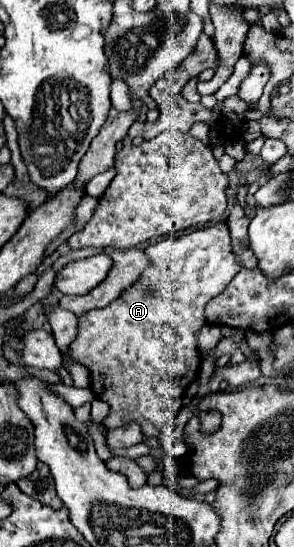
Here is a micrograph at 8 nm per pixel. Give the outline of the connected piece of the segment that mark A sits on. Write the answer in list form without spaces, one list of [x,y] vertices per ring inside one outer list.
[[[217,222],[215,224],[209,224],[203,229],[193,230],[193,232],[187,232],[183,236],[177,236],[177,238],[165,238],[157,244],[151,244],[147,246],[145,250],[145,256],[149,258],[149,266],[141,272],[141,278],[137,280],[137,284],[129,286],[129,290],[125,294],[121,294],[121,298],[117,298],[117,302],[111,302],[109,306],[101,308],[101,310],[91,310],[83,316],[77,318],[77,336],[75,340],[71,342],[71,358],[75,358],[79,364],[87,366],[87,370],[91,372],[91,390],[95,392],[95,396],[103,402],[109,404],[109,414],[107,418],[103,420],[103,424],[107,426],[107,430],[115,430],[119,426],[125,426],[129,422],[137,422],[141,426],[141,432],[143,432],[143,438],[149,440],[149,438],[157,438],[161,434],[161,430],[175,420],[175,416],[179,414],[181,406],[183,406],[183,394],[187,390],[187,386],[199,376],[199,366],[201,366],[201,354],[199,354],[199,348],[197,348],[197,330],[205,324],[205,304],[215,298],[217,294],[221,294],[227,284],[235,278],[235,274],[243,268],[243,264],[239,262],[239,256],[233,254],[233,248],[231,248],[231,236],[229,236],[229,230],[226,222]]]

